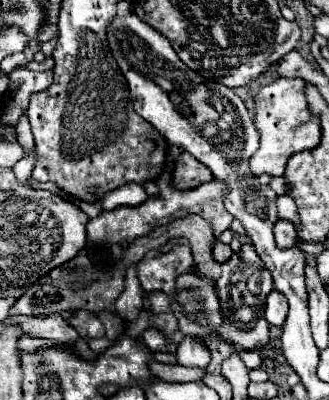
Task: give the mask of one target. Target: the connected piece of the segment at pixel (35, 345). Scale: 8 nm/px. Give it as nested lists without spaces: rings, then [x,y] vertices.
[[[23,334],[21,340],[19,340],[19,350],[23,350],[23,352],[35,352],[35,350],[39,350],[39,348],[43,348],[43,346],[55,346],[55,344],[59,344],[59,342],[39,340],[39,338],[31,338],[31,336]]]

